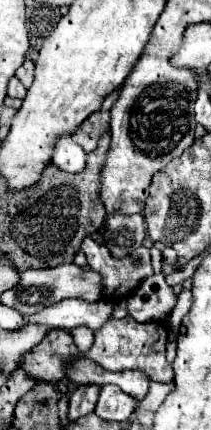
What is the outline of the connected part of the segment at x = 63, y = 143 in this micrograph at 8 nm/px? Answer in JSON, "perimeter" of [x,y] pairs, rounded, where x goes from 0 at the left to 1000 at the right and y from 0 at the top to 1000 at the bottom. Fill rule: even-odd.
{"perimeter":[[[280,314],[251,337],[242,374],[318,402],[374,402],[403,393],[403,351],[327,314]]]}

